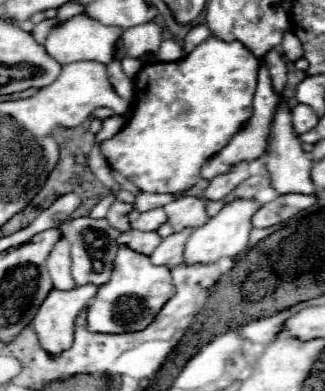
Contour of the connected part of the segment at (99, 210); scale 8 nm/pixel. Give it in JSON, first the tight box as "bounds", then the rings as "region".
{"bounds":[88,195,116,219],"region":[[[110,195],[110,197],[106,197],[106,199],[102,199],[102,201],[98,201],[94,207],[92,207],[92,211],[88,213],[90,217],[94,217],[94,219],[102,219],[102,217],[106,217],[106,211],[108,211],[108,207],[112,205],[112,201],[114,201],[116,197],[114,195]]]}

